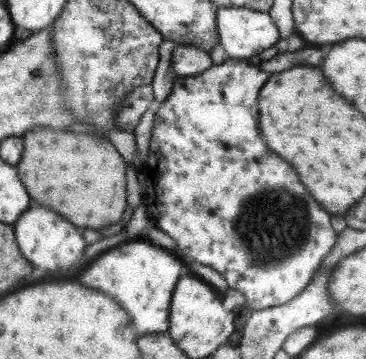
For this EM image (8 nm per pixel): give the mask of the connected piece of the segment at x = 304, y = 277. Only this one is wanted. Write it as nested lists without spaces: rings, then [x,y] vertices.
[[[226,58],[221,63],[208,67],[197,75],[181,77],[176,76],[166,99],[159,102],[153,117],[151,137],[149,137],[149,151],[147,160],[143,163],[142,172],[145,176],[144,201],[148,215],[152,223],[165,235],[171,237],[176,245],[176,254],[185,259],[191,259],[193,263],[210,267],[227,282],[229,289],[239,291],[245,296],[245,306],[248,309],[260,310],[261,308],[275,307],[287,303],[293,299],[314,277],[319,262],[331,251],[336,242],[336,232],[329,224],[329,214],[325,213],[309,195],[307,189],[299,183],[299,177],[295,181],[295,171],[289,163],[279,159],[279,155],[267,155],[267,147],[263,139],[259,137],[257,129],[257,94],[259,87],[265,83],[269,73],[261,71],[258,65],[249,64],[246,60],[234,60]]]

